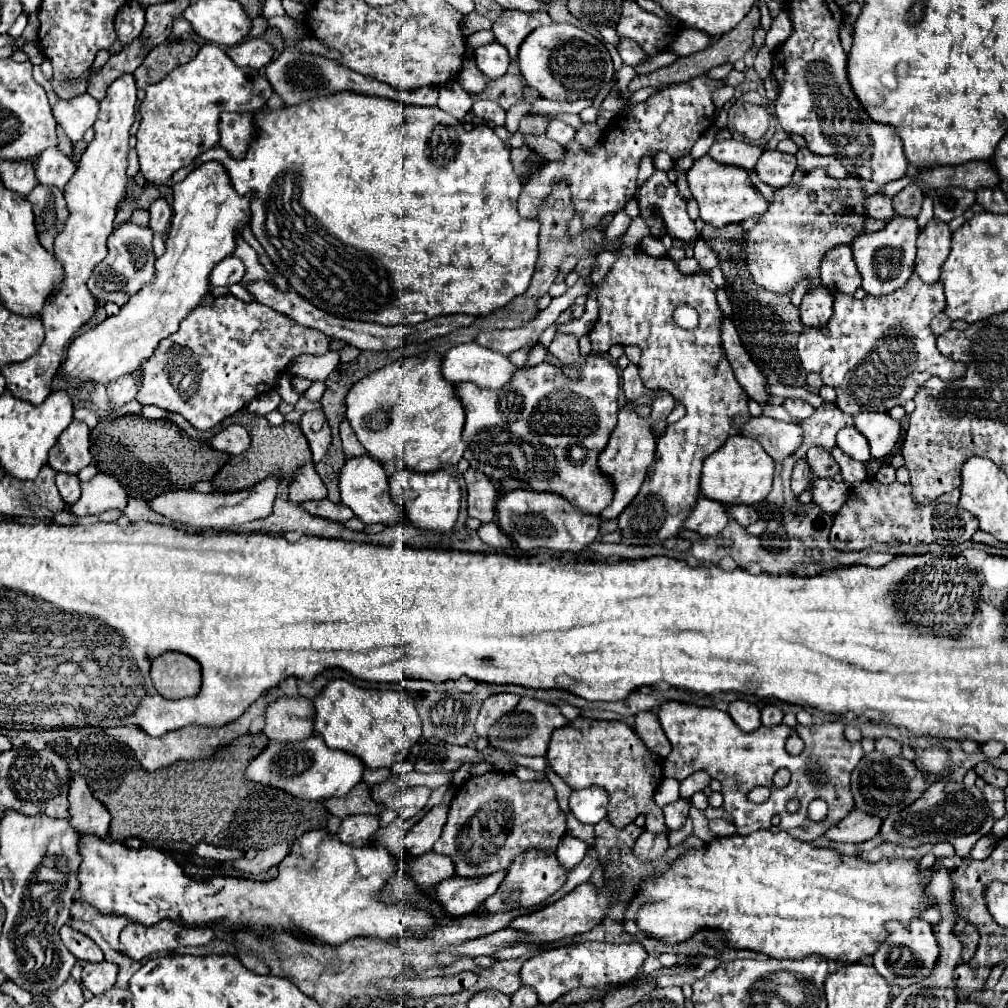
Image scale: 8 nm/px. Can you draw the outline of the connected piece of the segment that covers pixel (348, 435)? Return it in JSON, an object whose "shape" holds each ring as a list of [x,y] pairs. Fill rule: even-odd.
{"shape":[[[343,418],[341,426],[339,426],[339,434],[341,434],[341,442],[343,442],[343,452],[345,452],[345,456],[347,456],[347,458],[357,456],[357,454],[367,454],[367,452],[365,452],[365,448],[361,446],[361,442],[357,440],[355,432],[351,430],[351,426],[349,426],[347,418]]]}

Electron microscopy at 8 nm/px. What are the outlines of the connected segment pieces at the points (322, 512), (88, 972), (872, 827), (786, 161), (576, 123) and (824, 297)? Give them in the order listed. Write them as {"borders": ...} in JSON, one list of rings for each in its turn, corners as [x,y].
{"borders":[[[[327,498],[319,500],[319,502],[303,502],[299,504],[303,510],[307,510],[313,516],[321,516],[327,520],[335,520],[335,522],[347,522],[349,518],[353,518],[353,510],[343,506],[343,504],[333,504]]],[[[97,962],[83,964],[83,986],[91,990],[95,996],[115,988],[115,978],[119,974],[119,966],[113,962]]],[[[851,810],[847,818],[841,818],[831,830],[827,830],[825,838],[835,842],[863,842],[877,836],[881,828],[881,820],[865,814],[863,810]]],[[[765,150],[755,166],[755,172],[761,182],[773,188],[783,188],[791,182],[795,168],[797,166],[793,154],[783,154],[779,150]]],[[[540,113],[540,115],[549,116],[551,118],[556,118],[559,120],[563,120],[563,122],[567,122],[573,130],[579,130],[585,122],[581,120],[581,116],[579,114],[566,114],[566,113]]],[[[819,286],[819,290],[809,290],[803,296],[803,302],[799,306],[801,320],[805,326],[821,326],[829,322],[833,314],[833,296],[825,286]]]]}

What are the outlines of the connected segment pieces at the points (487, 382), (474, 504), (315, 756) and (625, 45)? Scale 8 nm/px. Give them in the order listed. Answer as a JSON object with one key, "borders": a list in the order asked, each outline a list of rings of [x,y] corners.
{"borders":[[[[475,342],[453,346],[441,362],[441,372],[447,382],[475,382],[483,388],[505,386],[515,370],[517,368],[509,362],[509,358]]],[[[469,468],[463,472],[465,488],[467,488],[467,510],[471,518],[481,520],[483,524],[495,520],[495,500],[497,500],[497,490],[493,482],[479,470]]],[[[317,734],[305,738],[303,742],[269,740],[265,750],[255,760],[251,760],[245,770],[247,780],[281,788],[303,800],[327,800],[349,794],[349,790],[353,790],[355,784],[363,780],[363,772],[365,768],[363,762],[359,762],[359,758],[341,750],[327,748],[323,738],[319,738]]],[[[621,38],[617,50],[619,50],[623,62],[627,66],[631,66],[631,68],[637,68],[637,66],[641,66],[647,60],[647,54],[643,52],[643,48],[637,42],[629,40],[629,38]]]]}

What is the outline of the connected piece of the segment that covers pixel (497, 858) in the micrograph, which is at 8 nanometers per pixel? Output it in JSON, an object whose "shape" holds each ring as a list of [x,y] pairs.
{"shape":[[[489,772],[485,776],[473,776],[453,798],[443,834],[435,842],[433,852],[449,856],[459,876],[475,878],[507,870],[523,850],[539,848],[543,852],[555,852],[565,834],[565,814],[557,804],[551,782],[523,782],[515,774]]]}

